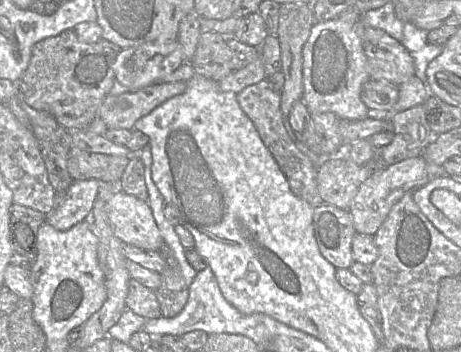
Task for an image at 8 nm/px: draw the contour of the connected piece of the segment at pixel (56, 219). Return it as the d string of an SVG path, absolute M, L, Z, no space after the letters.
M96 179L74 181L67 190L64 203L46 216L46 222L58 231L67 231L79 222L86 219L92 211L95 199L99 192L101 183L106 183Z

